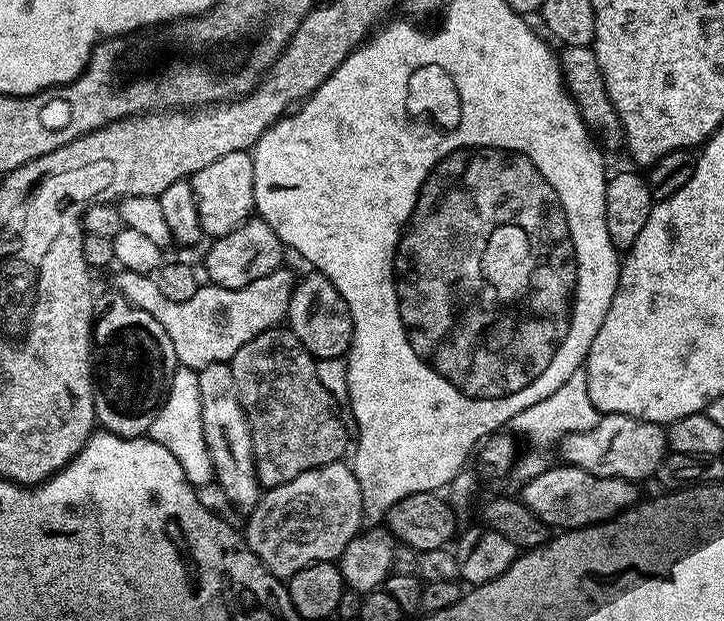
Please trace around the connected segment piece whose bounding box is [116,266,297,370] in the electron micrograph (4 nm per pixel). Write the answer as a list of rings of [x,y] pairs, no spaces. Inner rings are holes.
[[[282,266],[274,270],[274,274],[266,274],[266,278],[258,278],[258,282],[250,282],[245,288],[220,288],[217,284],[209,283],[194,294],[194,298],[186,298],[186,302],[170,302],[158,291],[155,279],[151,275],[142,272],[117,271],[116,288],[121,297],[129,304],[138,306],[154,318],[154,322],[162,325],[162,330],[170,334],[170,342],[174,342],[174,354],[177,361],[185,368],[202,369],[211,364],[227,364],[232,361],[234,354],[246,342],[250,342],[258,334],[262,334],[268,328],[275,328],[288,315],[292,290],[296,287],[297,277],[292,276],[288,266]]]

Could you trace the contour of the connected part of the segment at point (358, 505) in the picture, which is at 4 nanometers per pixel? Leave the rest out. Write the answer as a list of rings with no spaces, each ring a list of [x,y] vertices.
[[[337,462],[314,470],[306,470],[306,474],[298,474],[298,478],[282,486],[267,489],[255,508],[247,513],[248,548],[263,562],[266,570],[270,570],[272,576],[287,578],[298,574],[298,570],[323,560],[339,561],[342,550],[346,550],[348,543],[356,537],[357,532],[361,531],[360,519],[363,513],[358,478],[347,463]]]

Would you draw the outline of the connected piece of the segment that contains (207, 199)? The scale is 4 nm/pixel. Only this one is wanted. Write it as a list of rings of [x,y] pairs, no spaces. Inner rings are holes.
[[[251,151],[226,154],[226,158],[210,162],[210,166],[205,166],[190,177],[190,183],[198,206],[200,231],[205,237],[215,238],[230,234],[230,230],[234,230],[253,215],[254,162]]]

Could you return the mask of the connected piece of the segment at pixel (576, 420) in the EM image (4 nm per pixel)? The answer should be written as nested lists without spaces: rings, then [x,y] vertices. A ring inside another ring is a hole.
[[[581,370],[570,374],[570,378],[566,378],[566,382],[562,382],[562,386],[558,386],[558,390],[550,394],[550,398],[542,398],[542,402],[534,402],[533,406],[528,406],[520,414],[516,414],[507,424],[507,429],[511,433],[518,432],[527,436],[531,446],[534,447],[525,454],[523,451],[522,459],[512,467],[510,478],[513,478],[516,485],[523,486],[530,478],[536,478],[538,474],[542,474],[543,470],[555,464],[559,442],[572,432],[581,432],[598,426],[601,415],[602,413],[594,406],[594,402],[590,402],[587,371]]]

